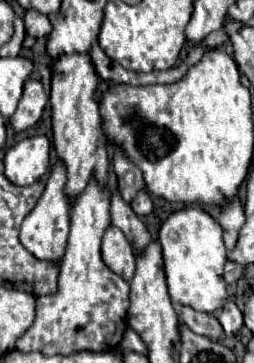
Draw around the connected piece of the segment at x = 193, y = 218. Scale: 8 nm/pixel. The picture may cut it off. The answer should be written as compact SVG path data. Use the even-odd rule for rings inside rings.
M187 207L169 215L169 219L161 225L159 243L163 247L165 275L171 301L203 313L217 311L227 299L227 283L223 279L227 249L223 245L221 225L203 209Z

